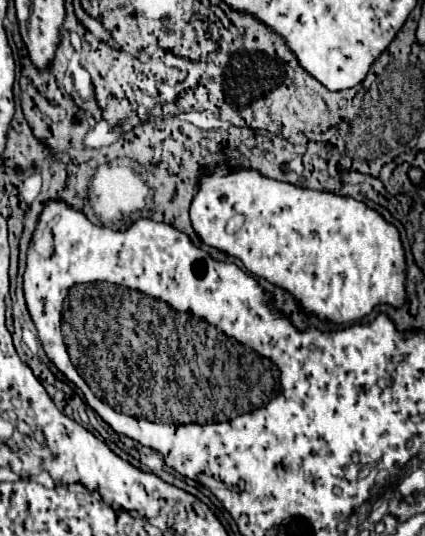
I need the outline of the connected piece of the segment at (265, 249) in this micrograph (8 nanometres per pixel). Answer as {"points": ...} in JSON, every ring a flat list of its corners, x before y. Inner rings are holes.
{"points":[[217,164,209,174,201,174,189,208,189,218,203,244,241,260,251,274,281,286,299,302,305,314,317,316,323,322,349,324,369,316,379,304,389,304,393,308,405,304,407,262,399,230,377,210,351,196,309,190,267,178,259,170,229,170,227,164],[235,216,243,218,237,228,233,220]]}

